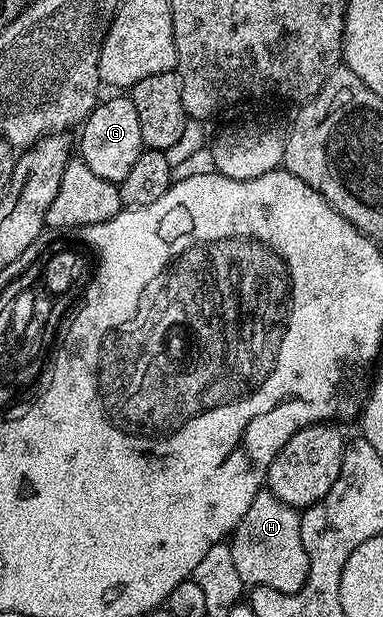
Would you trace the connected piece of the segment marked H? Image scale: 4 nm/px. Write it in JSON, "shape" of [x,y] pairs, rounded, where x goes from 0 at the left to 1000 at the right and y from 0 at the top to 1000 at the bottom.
{"shape":[[[700,791],[679,794],[655,810],[655,823],[645,823],[634,843],[608,857],[593,883],[642,951],[695,950],[752,963],[791,953],[807,932],[807,903],[791,888],[786,833],[778,822],[739,817]]]}

